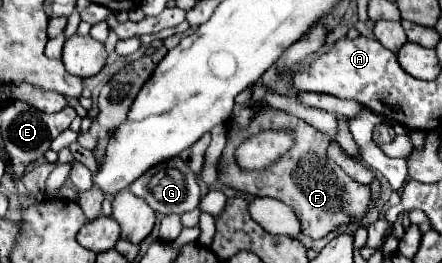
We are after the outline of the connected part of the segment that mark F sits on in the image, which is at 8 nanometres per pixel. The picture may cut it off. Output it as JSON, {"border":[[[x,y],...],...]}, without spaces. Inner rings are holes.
{"border":[[[279,110],[275,114],[261,114],[255,118],[255,122],[251,122],[251,126],[247,130],[231,134],[231,140],[227,140],[227,146],[223,150],[225,170],[219,174],[219,182],[235,188],[239,192],[245,192],[249,196],[269,196],[269,198],[277,198],[277,200],[285,202],[297,214],[303,234],[317,240],[353,220],[363,218],[363,214],[369,206],[369,198],[371,198],[371,190],[367,186],[357,184],[355,180],[345,176],[345,172],[339,166],[335,166],[331,160],[327,160],[327,154],[325,154],[327,146],[329,146],[327,136],[323,136],[319,130],[315,130],[313,126],[305,124],[303,120],[299,120],[295,116],[289,116]],[[283,128],[291,130],[295,136],[295,144],[285,156],[277,158],[271,166],[263,168],[261,172],[239,168],[235,150],[229,150],[231,144],[239,146],[239,142],[245,142],[247,138],[255,136],[257,132],[283,130]]]}

